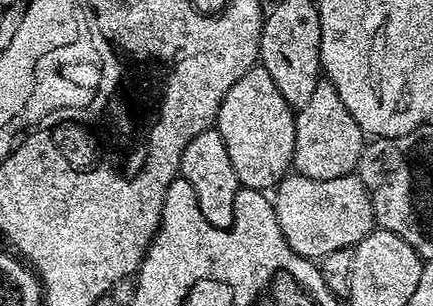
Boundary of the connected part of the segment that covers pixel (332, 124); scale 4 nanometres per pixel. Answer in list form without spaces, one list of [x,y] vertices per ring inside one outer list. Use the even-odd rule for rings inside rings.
[[[328,81],[318,82],[315,94],[295,115],[295,153],[292,170],[298,175],[319,181],[352,175],[357,170],[357,162],[361,160],[361,150],[365,148],[366,142],[365,132],[361,130],[355,117],[347,113],[347,105],[343,105],[339,93],[335,93],[335,85]]]

